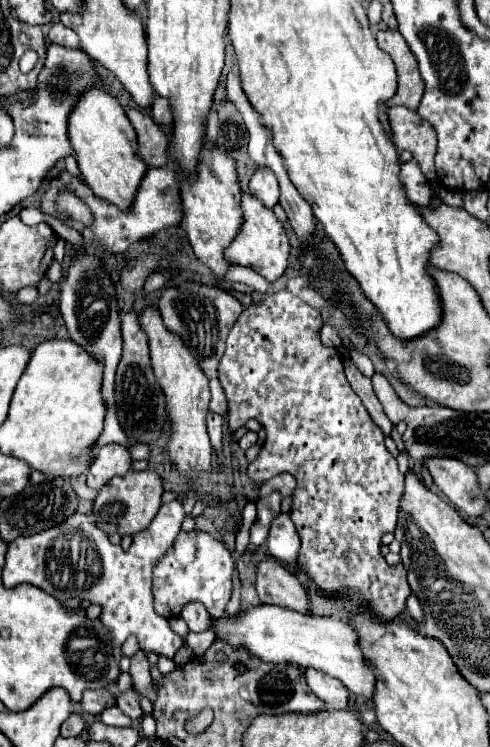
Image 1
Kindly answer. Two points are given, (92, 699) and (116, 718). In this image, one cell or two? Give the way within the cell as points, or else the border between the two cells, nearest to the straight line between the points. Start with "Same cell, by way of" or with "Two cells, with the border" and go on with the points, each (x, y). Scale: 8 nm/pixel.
Two cells, with the border (98, 715), (101, 714), (103, 710), (106, 710), (107, 708), (116, 705)

